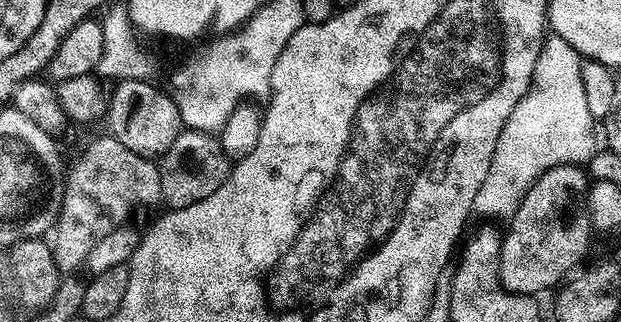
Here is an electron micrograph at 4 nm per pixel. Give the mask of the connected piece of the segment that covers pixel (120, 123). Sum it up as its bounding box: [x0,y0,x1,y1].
[106,78,182,157]

